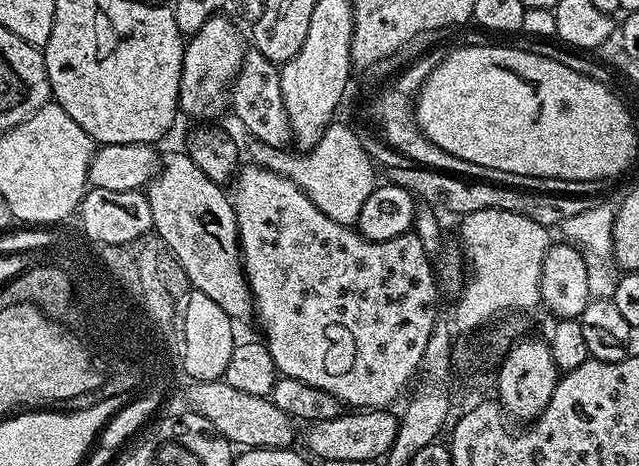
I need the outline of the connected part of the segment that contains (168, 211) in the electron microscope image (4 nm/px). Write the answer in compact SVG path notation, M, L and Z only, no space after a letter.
M186 151L171 152L168 156L164 155L161 160L161 167L158 173L151 179L150 184L145 189L145 195L149 202L149 210L153 210L153 232L160 240L167 244L168 250L176 256L177 262L184 268L187 275L189 285L194 291L205 294L205 298L213 298L213 302L217 302L217 306L221 306L221 310L225 310L225 314L229 314L232 321L240 322L248 315L249 317L253 312L253 301L251 299L251 288L247 284L247 277L243 275L243 257L239 251L239 227L235 221L235 207L231 205L231 197L218 183L210 180L193 162L193 158L188 156Z

